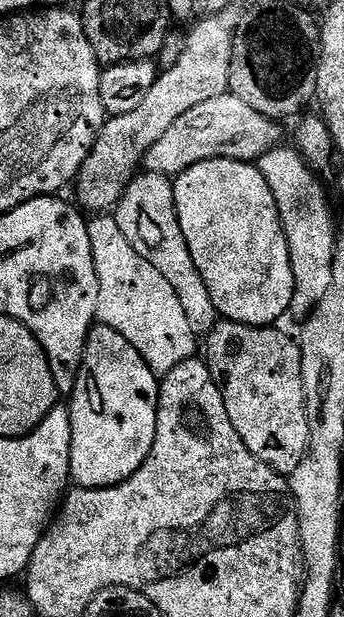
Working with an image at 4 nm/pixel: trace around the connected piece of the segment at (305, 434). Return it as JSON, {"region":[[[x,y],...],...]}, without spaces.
{"region":[[[218,320],[214,329],[204,338],[203,357],[213,372],[213,378],[220,384],[223,403],[227,403],[227,415],[231,415],[231,423],[235,423],[239,439],[243,439],[250,451],[276,473],[291,475],[309,449],[309,420],[305,410],[301,346],[279,330],[277,327],[240,325],[234,321]]]}

